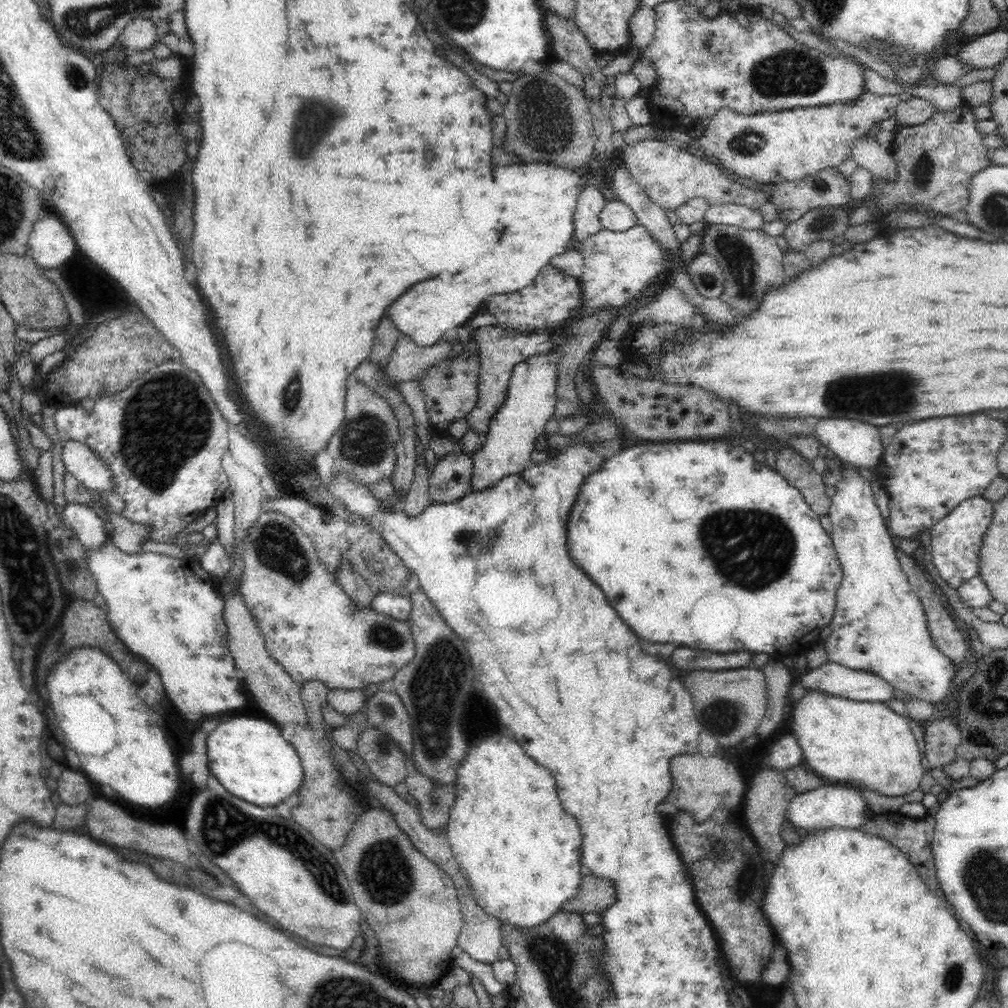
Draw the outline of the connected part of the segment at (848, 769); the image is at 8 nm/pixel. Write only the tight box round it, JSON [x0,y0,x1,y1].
[790,689,925,798]

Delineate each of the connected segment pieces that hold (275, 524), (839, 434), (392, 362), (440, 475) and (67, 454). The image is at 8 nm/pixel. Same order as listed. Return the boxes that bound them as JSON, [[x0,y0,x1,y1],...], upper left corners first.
[[240,512,416,690],[814,418,884,473],[386,335,452,383],[429,451,472,503],[61,441,113,494]]

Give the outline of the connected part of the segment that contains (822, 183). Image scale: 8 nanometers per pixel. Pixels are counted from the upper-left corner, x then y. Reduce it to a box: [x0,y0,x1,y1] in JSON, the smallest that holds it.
[770,168,852,224]

